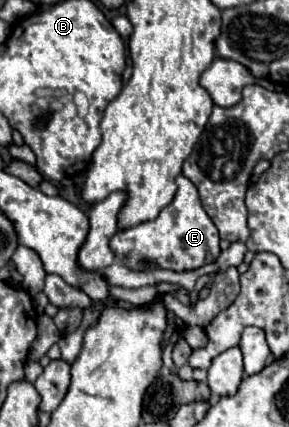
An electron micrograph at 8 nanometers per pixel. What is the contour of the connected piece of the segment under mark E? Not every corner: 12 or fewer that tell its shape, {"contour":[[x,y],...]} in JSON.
{"contour":[[179,174],[155,220],[111,250],[131,270],[193,270],[219,256],[219,232]]}

